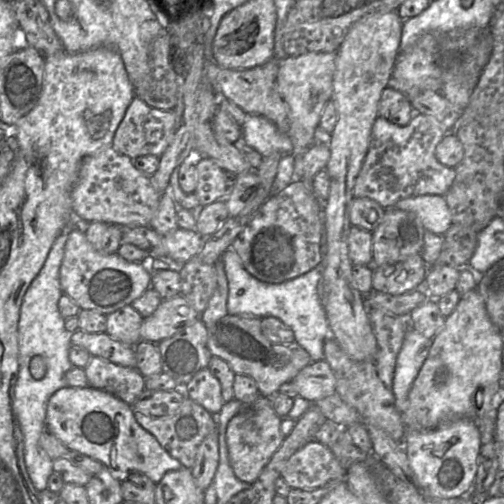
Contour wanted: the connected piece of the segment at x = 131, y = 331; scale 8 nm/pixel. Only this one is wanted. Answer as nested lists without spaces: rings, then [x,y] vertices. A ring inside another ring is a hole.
[[[131,304],[123,306],[106,315],[105,332],[126,345],[135,346],[141,341],[140,329],[143,319]]]

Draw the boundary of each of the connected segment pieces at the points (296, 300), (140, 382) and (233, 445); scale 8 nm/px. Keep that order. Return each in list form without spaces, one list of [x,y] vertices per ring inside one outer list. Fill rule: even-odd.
[[[227,249],[221,256],[228,281],[229,315],[249,315],[259,318],[276,317],[292,329],[295,342],[310,355],[312,362],[324,359],[324,343],[331,336],[318,284],[322,279],[321,266],[280,284],[264,283],[249,274],[235,250]]]
[[[91,357],[83,369],[88,386],[110,393],[128,405],[131,405],[145,389],[145,377],[136,368]]]
[[[260,397],[252,406],[246,407],[248,408],[244,408],[229,421],[226,429],[226,443],[229,462],[236,477],[243,482],[253,484],[285,437],[280,430],[282,420],[273,408],[272,398]]]

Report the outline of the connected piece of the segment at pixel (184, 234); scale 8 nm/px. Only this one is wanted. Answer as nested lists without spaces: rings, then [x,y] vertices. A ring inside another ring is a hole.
[[[176,229],[162,235],[165,257],[171,262],[184,264],[200,252],[205,238],[196,230]]]

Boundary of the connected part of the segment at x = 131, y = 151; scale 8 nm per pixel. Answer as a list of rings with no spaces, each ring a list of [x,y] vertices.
[[[135,96],[114,134],[112,148],[131,159],[145,155],[161,157],[173,139],[175,122],[176,116],[173,110],[164,111],[150,107]]]

